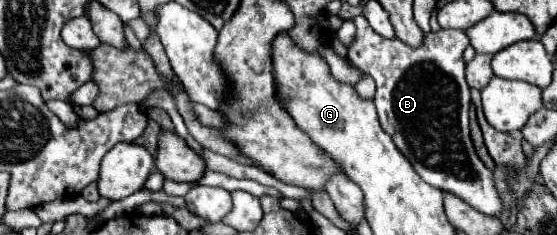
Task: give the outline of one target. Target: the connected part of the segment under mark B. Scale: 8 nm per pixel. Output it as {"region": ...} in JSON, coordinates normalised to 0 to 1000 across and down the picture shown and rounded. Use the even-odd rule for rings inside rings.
{"region":[[[639,68],[636,102],[643,136],[639,179],[625,204],[625,247],[675,349],[671,443],[686,553],[707,596],[761,774],[829,843],[873,919],[898,928],[905,877],[887,749],[865,698],[844,596],[844,426],[829,255],[829,221],[844,187],[840,153],[829,128],[786,128],[765,145],[758,204],[736,204],[715,162],[697,170],[675,145],[654,68]]]}

